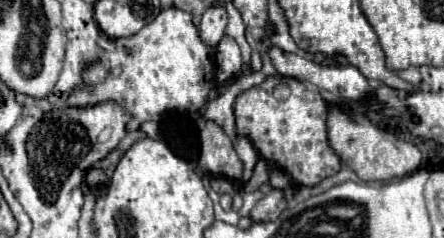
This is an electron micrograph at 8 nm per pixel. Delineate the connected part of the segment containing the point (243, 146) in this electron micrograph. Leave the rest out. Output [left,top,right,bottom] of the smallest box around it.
[235,137,257,181]

